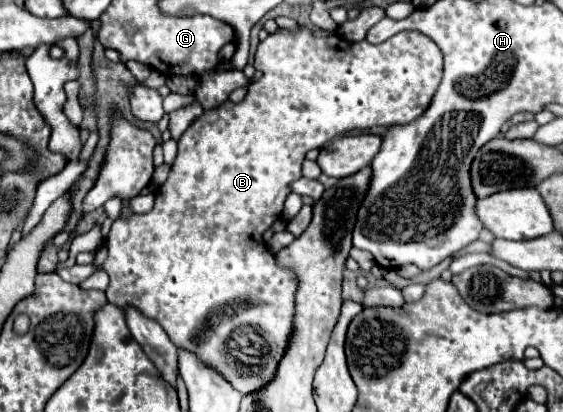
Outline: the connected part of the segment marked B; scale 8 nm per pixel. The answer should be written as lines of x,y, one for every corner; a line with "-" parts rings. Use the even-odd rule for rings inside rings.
299,25
297,31
277,29
265,41
261,41
257,47
257,53
255,53
255,65
263,71
263,77
249,87
249,93
241,103
237,103
237,105
223,103
217,109
205,111
183,133
183,137
179,139
179,153
171,167
169,179
155,193
155,207
145,215
131,215
125,219
117,219
113,223
111,233
109,233
109,253
103,263
103,269
107,271
107,275
111,279
109,287
107,287
109,303
113,303
121,309
131,305
131,307
139,309
145,317
155,319
163,327
163,331
169,335
169,339
173,341
175,347
193,351
203,363
207,363
207,367
213,367
217,373
225,375
229,379
229,383
233,383
233,389
237,389
241,395
251,395
253,391
259,391
265,383
269,383
269,379
273,377
273,371
277,371
277,363
281,361
281,355
285,355
289,335
293,333
293,307
295,307
295,293
297,293
297,275
293,269
285,269
285,267
277,265
273,253
267,251
263,233
281,217
283,203
285,203
287,195
291,193
291,183
301,179
301,163
305,159
305,153
315,147
323,147
327,141
337,137
337,133
343,135
345,131
353,131
353,129
363,131
373,125
391,127
391,125
403,125
403,123
415,121
425,111
425,107
429,105
429,101
433,99
433,93
437,91
437,87
441,83
443,55
439,51
439,47
427,35
421,35
419,31
403,31
391,39
387,39
381,45
371,45
369,41
353,43
339,35
315,37
309,27
-
235,301
247,301
247,307
235,309
235,315
231,315
231,317
221,313
221,323
211,327
209,325
211,313
221,311
223,307
233,305
-
201,331
207,331
207,337
201,339
199,337

